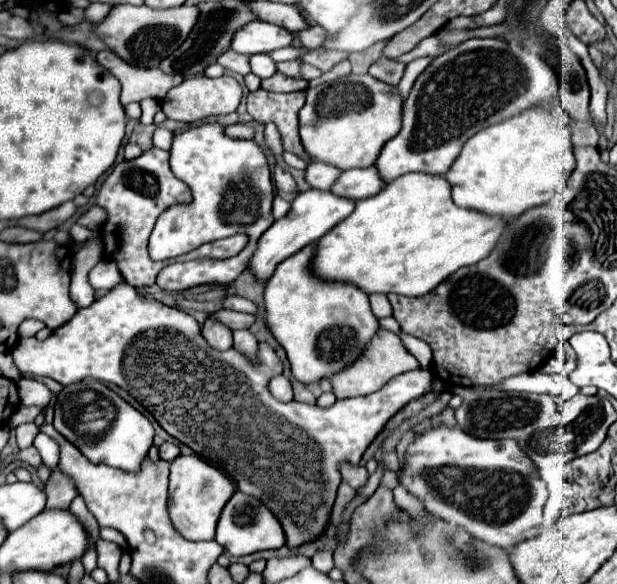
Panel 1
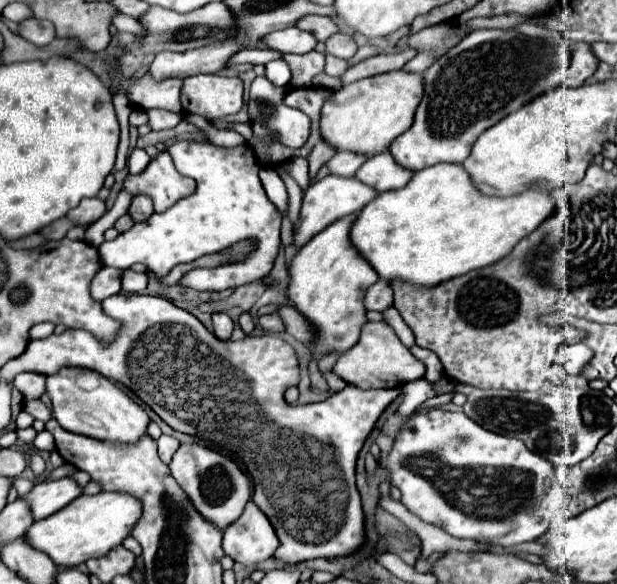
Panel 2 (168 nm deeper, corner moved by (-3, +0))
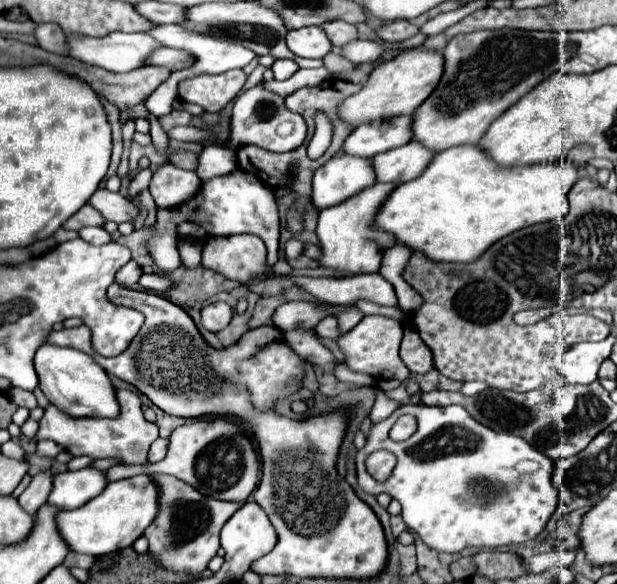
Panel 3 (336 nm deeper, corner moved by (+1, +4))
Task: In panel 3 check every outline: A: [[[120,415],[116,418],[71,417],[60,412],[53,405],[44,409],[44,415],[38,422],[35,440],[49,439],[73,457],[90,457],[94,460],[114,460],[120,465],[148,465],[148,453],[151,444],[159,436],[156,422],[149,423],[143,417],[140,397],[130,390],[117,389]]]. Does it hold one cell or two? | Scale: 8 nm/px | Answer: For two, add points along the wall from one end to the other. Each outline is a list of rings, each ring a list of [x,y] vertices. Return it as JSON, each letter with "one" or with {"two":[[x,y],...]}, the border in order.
{"A":"one"}

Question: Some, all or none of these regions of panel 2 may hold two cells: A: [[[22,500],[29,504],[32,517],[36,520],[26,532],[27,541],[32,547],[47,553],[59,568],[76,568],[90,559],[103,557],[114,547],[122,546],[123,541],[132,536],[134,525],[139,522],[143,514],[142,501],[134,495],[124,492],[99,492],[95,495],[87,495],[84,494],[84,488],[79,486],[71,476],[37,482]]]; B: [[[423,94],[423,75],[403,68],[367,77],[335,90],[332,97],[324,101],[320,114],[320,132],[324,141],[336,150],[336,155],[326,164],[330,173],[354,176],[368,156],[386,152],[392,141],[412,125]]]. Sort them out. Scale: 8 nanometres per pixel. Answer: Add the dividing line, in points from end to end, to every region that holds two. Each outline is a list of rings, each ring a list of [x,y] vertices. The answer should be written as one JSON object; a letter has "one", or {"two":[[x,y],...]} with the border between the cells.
{"A":{"two":[[84,494],[76,496],[56,512],[36,520]]},"B":{"two":[[336,152],[352,151],[356,154],[367,156]]}}

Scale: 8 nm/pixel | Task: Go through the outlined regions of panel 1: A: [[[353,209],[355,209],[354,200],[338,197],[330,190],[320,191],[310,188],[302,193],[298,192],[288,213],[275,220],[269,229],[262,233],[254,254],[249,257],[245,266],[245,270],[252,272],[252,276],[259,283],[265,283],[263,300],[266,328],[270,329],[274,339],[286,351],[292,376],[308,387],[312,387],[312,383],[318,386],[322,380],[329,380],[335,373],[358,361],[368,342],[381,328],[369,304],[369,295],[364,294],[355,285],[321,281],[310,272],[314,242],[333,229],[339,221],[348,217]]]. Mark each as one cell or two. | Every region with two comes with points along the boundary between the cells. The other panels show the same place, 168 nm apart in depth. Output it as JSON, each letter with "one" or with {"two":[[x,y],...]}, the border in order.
{"A":{"two":[[312,244],[307,244],[285,258],[264,282]]}}

